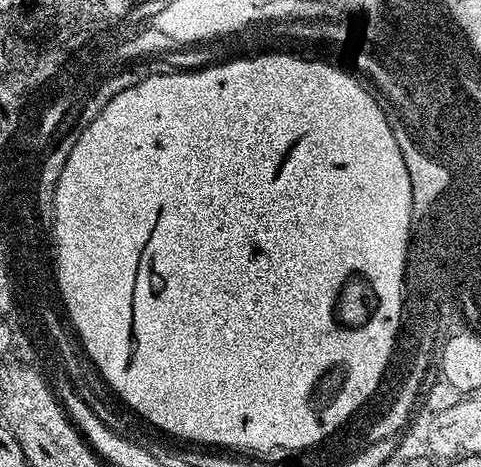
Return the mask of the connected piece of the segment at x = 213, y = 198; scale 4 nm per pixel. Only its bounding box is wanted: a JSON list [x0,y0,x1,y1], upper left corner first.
[60,53,408,451]

